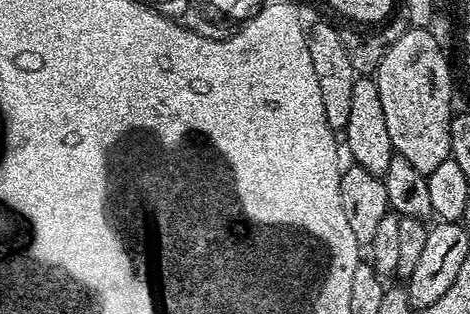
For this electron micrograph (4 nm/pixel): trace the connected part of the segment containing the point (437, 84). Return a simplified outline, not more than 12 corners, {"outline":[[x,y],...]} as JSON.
{"outline":[[426,27],[373,79],[395,155],[428,176],[451,154],[451,64]]}

